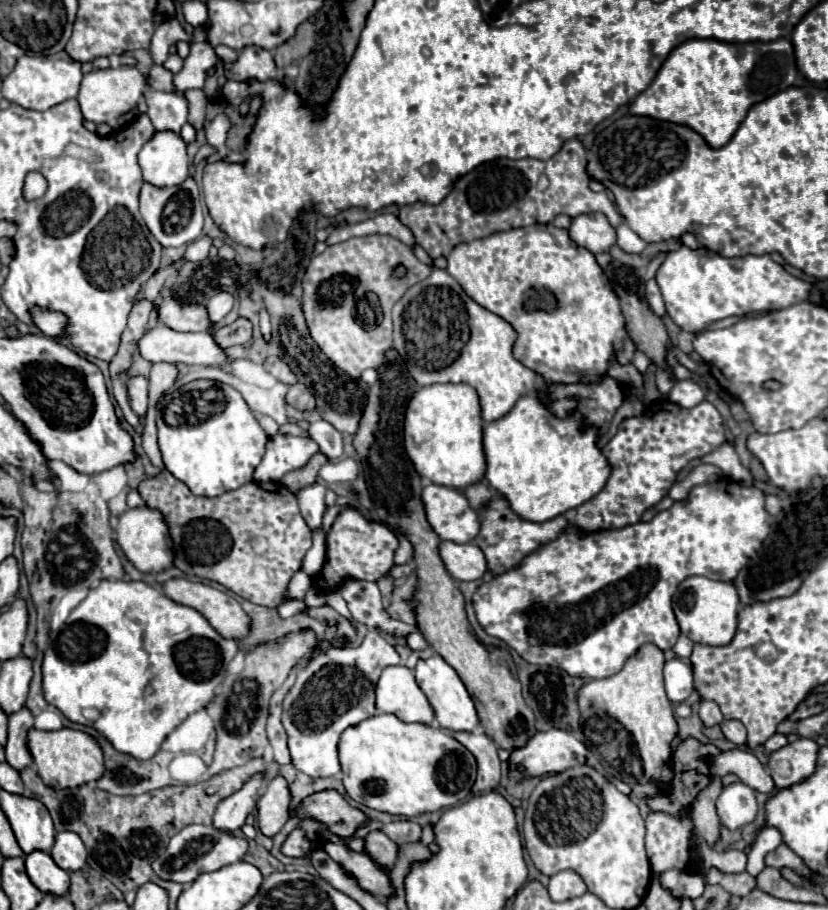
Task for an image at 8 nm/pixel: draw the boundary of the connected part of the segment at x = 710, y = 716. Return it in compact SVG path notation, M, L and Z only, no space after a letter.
M703 700L703 702L701 702L699 716L701 716L703 724L707 727L715 726L724 720L723 716L721 716L721 710L717 708L717 704L713 704L713 702L709 702L709 700Z

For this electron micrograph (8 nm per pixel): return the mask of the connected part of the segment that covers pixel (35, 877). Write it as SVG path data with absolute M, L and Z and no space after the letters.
M33 850L25 856L25 866L31 882L41 892L53 892L53 894L67 894L69 890L69 874L55 864L55 860L41 850Z

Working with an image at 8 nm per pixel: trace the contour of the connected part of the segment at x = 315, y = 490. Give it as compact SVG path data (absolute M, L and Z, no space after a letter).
M313 482L295 494L299 508L301 508L301 514L311 530L317 530L321 526L321 518L327 508L325 506L325 492L327 492L327 488L323 484Z

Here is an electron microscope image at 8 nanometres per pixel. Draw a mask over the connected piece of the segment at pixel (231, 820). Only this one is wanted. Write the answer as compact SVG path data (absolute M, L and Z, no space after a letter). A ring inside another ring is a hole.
M253 776L245 784L245 788L241 788L233 796L221 800L221 804L217 804L215 814L213 814L213 826L217 830L229 832L229 834L239 830L245 824L247 814L255 808L255 798L263 784L265 784L263 776Z

